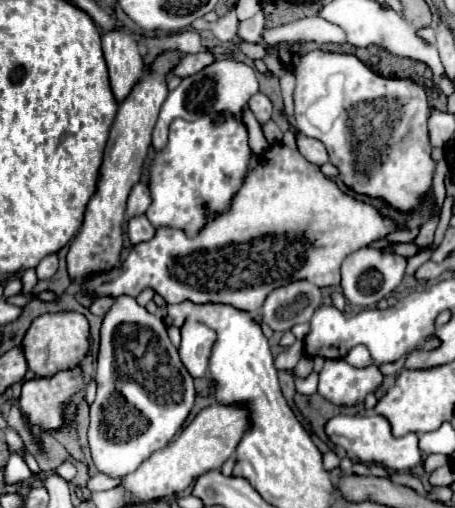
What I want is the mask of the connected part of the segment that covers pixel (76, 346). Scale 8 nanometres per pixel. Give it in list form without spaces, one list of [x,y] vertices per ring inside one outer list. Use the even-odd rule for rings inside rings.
[[[48,312],[34,318],[30,328],[22,338],[22,350],[28,362],[28,368],[36,376],[52,376],[62,368],[72,368],[78,360],[84,360],[88,350],[90,326],[84,314],[80,312]]]

